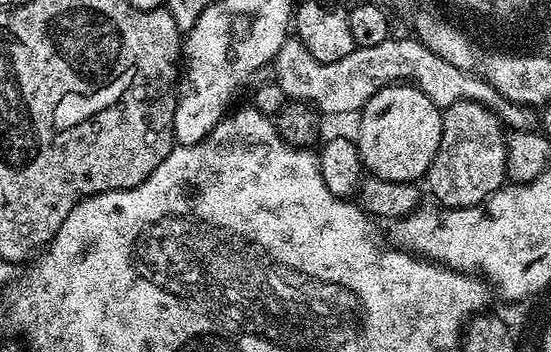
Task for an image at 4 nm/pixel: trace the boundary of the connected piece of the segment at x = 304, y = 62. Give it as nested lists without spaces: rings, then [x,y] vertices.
[[[390,36],[389,40],[375,47],[353,48],[351,55],[335,63],[323,63],[307,51],[300,39],[287,39],[278,51],[275,64],[276,84],[283,87],[286,98],[308,101],[322,114],[356,114],[381,89],[404,83],[422,89],[438,107],[448,107],[460,101],[485,105],[493,110],[510,130],[525,131],[533,121],[534,110],[527,105],[509,101],[476,71],[463,71],[447,59],[439,59],[422,41],[409,37]]]

